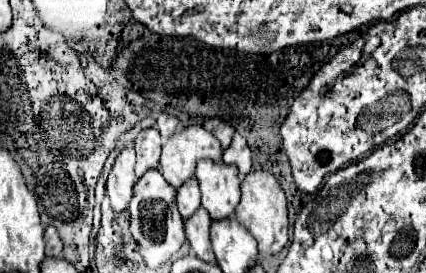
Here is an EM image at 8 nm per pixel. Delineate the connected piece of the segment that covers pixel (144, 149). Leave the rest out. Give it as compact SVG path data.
M155 128L139 132L135 140L135 152L137 152L137 164L135 174L141 178L149 170L159 168L159 156L161 156L161 136Z

